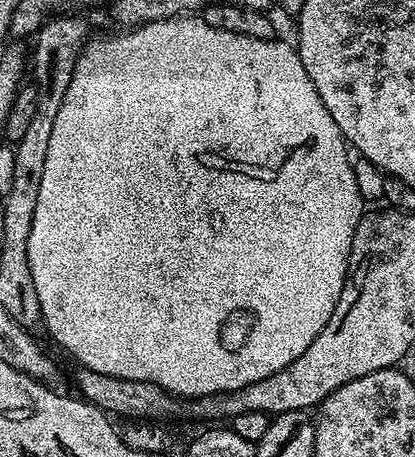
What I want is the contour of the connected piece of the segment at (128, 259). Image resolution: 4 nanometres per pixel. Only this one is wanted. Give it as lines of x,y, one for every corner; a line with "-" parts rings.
179,16
168,20
145,22
142,26
127,29
125,32
114,32
111,38
94,38
87,41
78,57
76,72
72,72
72,84
64,92
64,104
56,112
56,124
52,127
52,140
48,140
48,156
44,160
44,176
40,180
40,196
36,200
36,212
32,220
32,232
28,236
28,268
32,272
32,284
36,284
36,296
40,296
42,322
46,330
78,361
79,367
92,372
104,372
108,376
116,376
124,380
140,380
151,382
170,394
179,398
203,398
209,394
223,394
239,390
258,380
264,380
280,368
288,368
296,356
304,356
308,352
308,344
324,332
324,324
332,320
332,312
340,300
340,292
344,288
350,265
350,249
352,236
356,232
356,224
360,224
364,207
362,207
362,190
358,187
358,174
350,163
351,151
343,138
340,128
336,128
336,120
332,120
332,112
324,108
324,100
316,92
312,80
308,80
308,72
304,72
304,64
300,64
300,56
293,45
279,40
260,40
252,36
240,36
236,32
220,32
220,28
212,28
198,16

